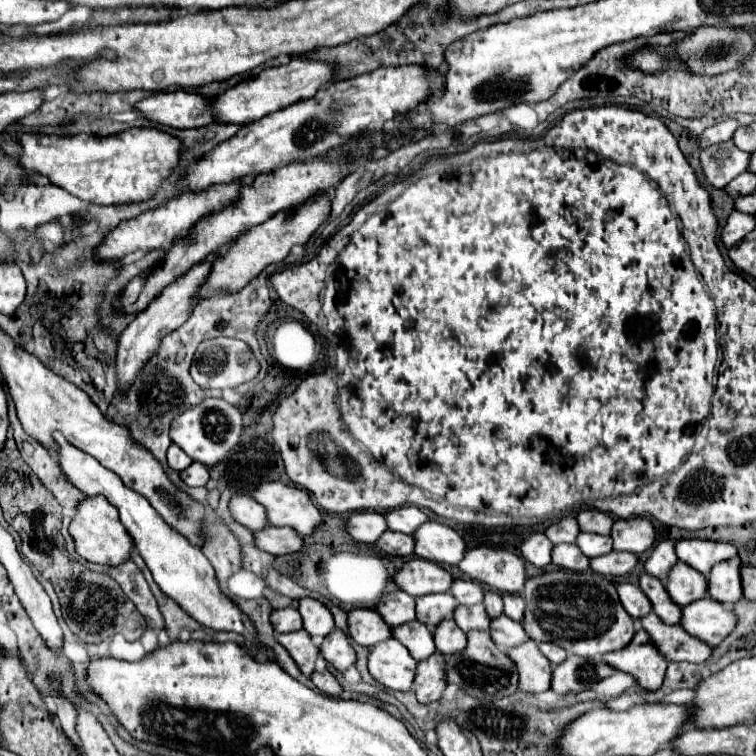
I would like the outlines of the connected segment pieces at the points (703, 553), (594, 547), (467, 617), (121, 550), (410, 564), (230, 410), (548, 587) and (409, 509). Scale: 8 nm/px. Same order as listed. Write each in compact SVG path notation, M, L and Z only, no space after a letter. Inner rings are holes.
M687 538L675 542L677 558L701 574L709 574L709 570L723 560L737 556L737 548L727 542L711 542L699 538Z
M581 532L577 536L577 542L575 542L581 552L587 556L587 558L595 558L595 556L603 556L607 552L613 550L613 540L611 536L601 536L601 534L587 534L587 532Z
M483 604L477 606L457 606L457 610L453 610L453 620L455 624L463 630L489 630L489 622L491 618L485 612Z
M87 496L83 502L77 504L75 516L69 524L69 534L75 540L77 554L87 562L95 562L95 564L119 566L121 562L129 560L129 552L133 548L133 540L123 528L117 508L113 508L103 496L93 496L93 498Z
M411 558L405 560L401 568L393 574L393 582L399 586L399 590L417 598L435 592L447 592L451 588L453 578L447 570L443 570L435 562L423 558Z
M205 398L201 404L185 410L185 414L179 414L177 418L171 420L169 436L195 462L213 466L231 452L231 448L239 442L241 432L243 432L243 414L237 406L231 406L223 398Z
M553 570L527 578L523 598L527 606L521 626L529 638L535 642L553 642L567 650L567 654L585 658L603 656L627 646L635 634L635 622L621 610L615 586L591 570Z
M403 506L403 508L397 508L397 510L385 512L385 520L387 520L389 530L413 534L427 520L427 516L415 506Z

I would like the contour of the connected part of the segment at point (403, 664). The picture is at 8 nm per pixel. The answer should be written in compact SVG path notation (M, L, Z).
M395 638L373 646L367 662L371 676L385 688L411 690L417 662L409 654L409 650Z

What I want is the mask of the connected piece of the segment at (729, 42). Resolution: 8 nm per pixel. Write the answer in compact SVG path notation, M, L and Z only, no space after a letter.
M701 26L693 32L693 36L685 38L675 50L691 70L711 76L737 68L739 60L743 60L753 46L755 46L755 38L743 30L733 30L729 26Z

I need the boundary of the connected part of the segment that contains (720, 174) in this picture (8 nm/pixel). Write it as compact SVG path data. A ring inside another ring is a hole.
M723 142L701 150L699 160L701 160L705 180L713 188L723 188L735 176L747 170L749 154L737 150L733 142Z

